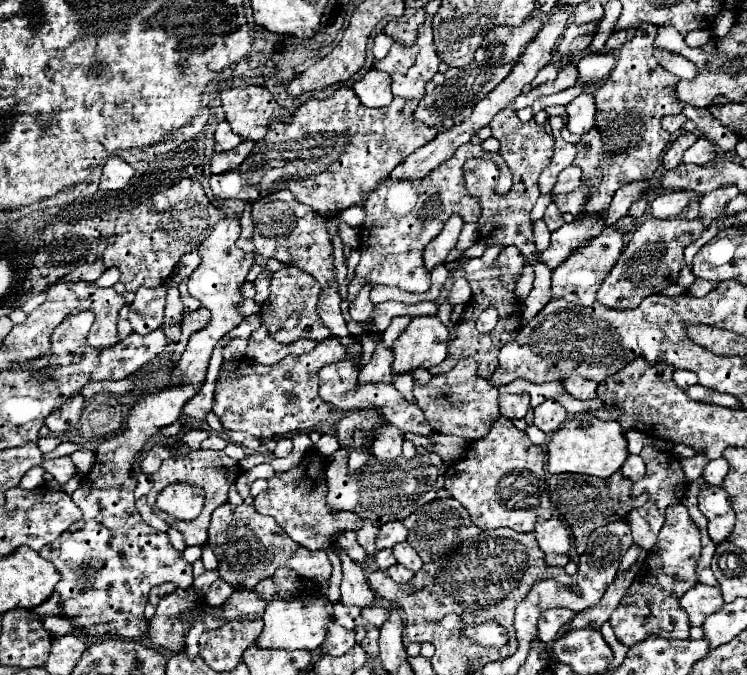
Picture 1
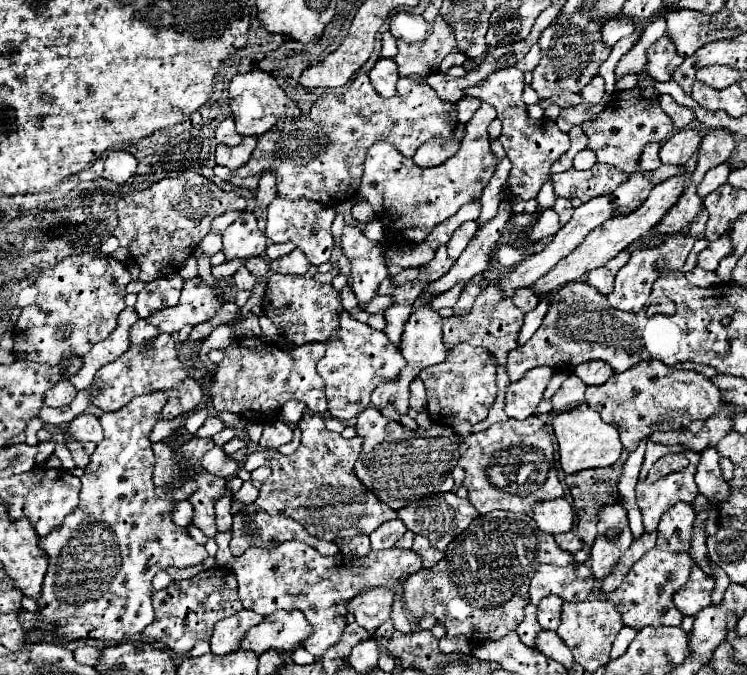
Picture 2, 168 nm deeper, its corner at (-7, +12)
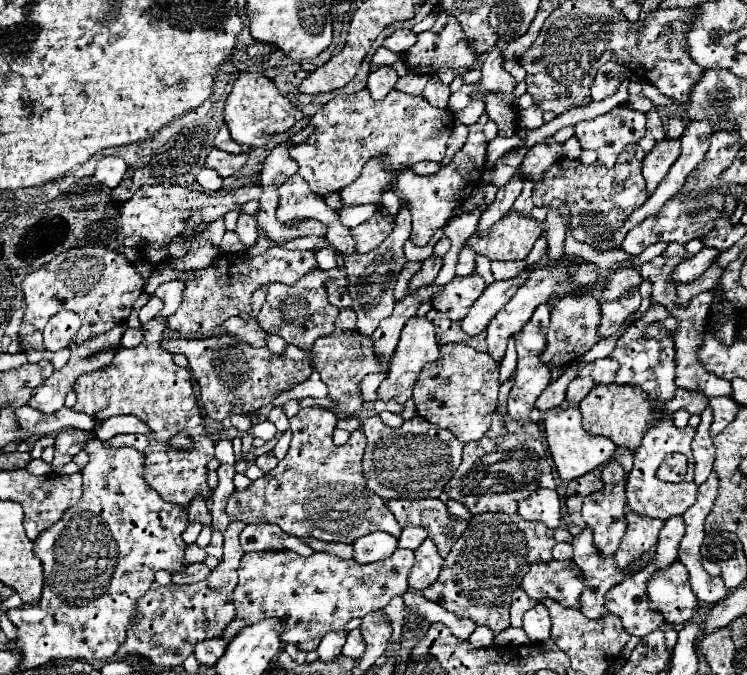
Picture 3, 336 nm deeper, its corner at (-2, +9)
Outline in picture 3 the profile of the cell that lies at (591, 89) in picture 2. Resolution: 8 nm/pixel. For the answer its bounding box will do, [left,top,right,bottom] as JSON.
[592,61,634,101]

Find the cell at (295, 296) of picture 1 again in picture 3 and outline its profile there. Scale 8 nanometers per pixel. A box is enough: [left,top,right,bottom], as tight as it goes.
[256,269,340,349]

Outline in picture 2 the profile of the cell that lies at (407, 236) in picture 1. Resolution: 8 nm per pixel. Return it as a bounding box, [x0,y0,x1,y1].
[357,102,497,244]

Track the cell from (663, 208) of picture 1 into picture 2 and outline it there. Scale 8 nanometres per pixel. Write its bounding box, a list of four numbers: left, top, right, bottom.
[697,164,731,198]

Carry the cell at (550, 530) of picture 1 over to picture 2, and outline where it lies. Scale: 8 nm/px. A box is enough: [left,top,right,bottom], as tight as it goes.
[533,498,575,536]

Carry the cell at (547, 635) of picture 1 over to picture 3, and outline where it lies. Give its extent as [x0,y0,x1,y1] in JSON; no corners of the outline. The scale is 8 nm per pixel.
[522,605,550,643]

